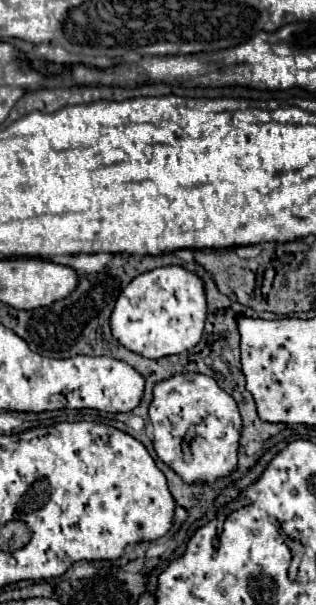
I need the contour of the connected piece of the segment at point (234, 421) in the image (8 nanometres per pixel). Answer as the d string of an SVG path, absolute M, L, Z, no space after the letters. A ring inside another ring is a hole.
M177 374L159 382L153 388L153 402L149 406L149 420L153 424L153 444L157 456L171 466L187 484L213 484L231 476L239 464L239 440L241 440L241 414L233 396L219 388L219 384L205 374ZM195 426L195 438L189 440L189 428Z

